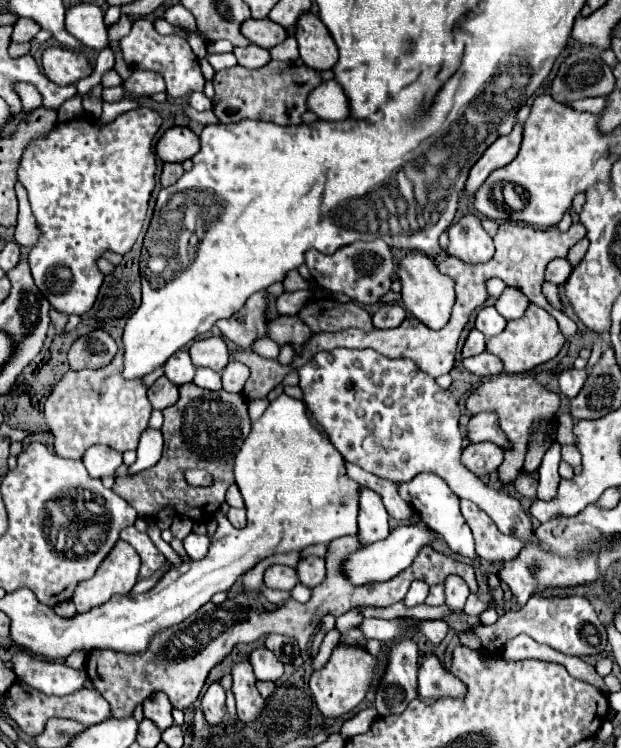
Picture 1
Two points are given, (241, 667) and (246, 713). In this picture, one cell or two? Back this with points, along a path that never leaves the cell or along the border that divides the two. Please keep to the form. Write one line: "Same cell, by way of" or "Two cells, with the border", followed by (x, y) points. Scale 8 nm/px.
Same cell, by way of (241, 690)

